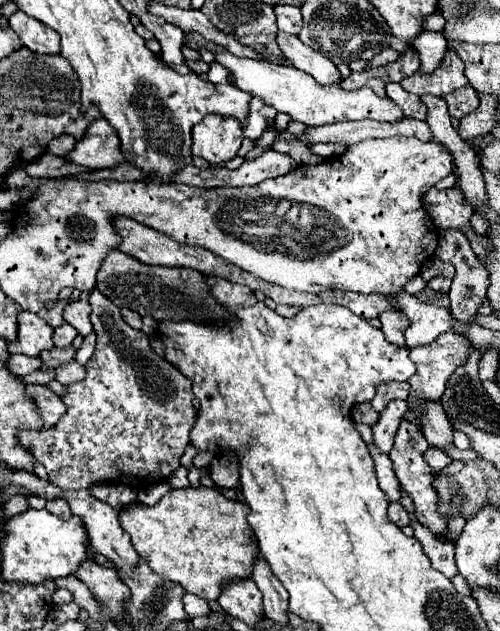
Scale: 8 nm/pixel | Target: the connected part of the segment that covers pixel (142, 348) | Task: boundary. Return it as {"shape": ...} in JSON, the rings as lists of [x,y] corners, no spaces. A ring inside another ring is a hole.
{"shape":[[[95,286],[89,294],[91,324],[97,334],[97,346],[87,362],[87,376],[81,382],[65,386],[61,400],[67,412],[51,430],[21,430],[17,440],[23,444],[35,460],[39,460],[53,484],[61,488],[87,488],[91,482],[113,482],[113,484],[139,484],[139,482],[161,482],[169,478],[179,466],[179,458],[189,444],[189,430],[195,424],[191,380],[183,376],[173,364],[157,356],[147,346],[147,334],[135,332],[119,314],[119,308]]]}

